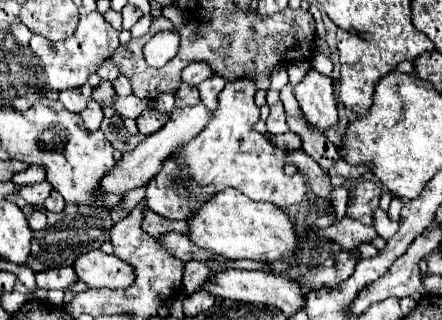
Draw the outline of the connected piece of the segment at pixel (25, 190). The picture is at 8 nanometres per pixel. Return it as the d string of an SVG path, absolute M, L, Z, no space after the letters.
M45 180L45 182L39 182L39 184L25 184L25 186L21 186L19 194L25 198L27 204L35 206L35 204L43 204L51 190L53 190L53 186Z

